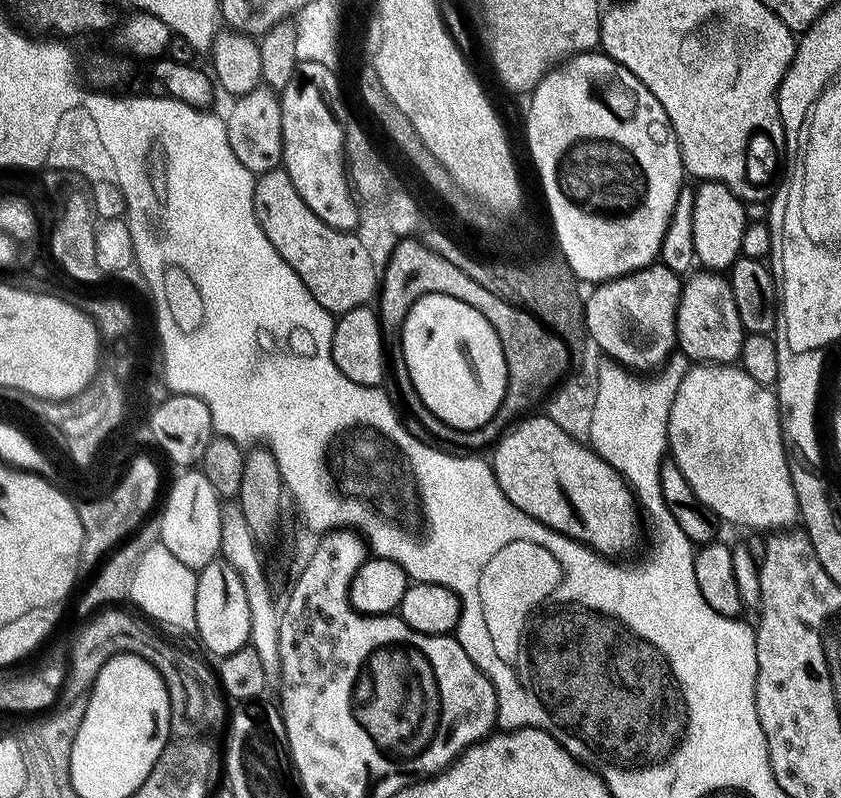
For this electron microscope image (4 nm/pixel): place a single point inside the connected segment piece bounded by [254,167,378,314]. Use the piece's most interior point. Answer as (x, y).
(333, 265)

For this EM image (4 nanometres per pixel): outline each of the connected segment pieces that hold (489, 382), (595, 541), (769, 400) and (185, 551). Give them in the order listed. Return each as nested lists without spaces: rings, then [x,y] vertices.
[[[431,293],[418,298],[418,302],[414,302],[406,314],[402,350],[410,378],[414,382],[414,390],[418,390],[429,413],[444,423],[441,425],[452,430],[480,428],[496,415],[508,389],[508,367],[502,354],[502,342],[498,342],[494,326],[490,326],[490,322],[486,322],[486,318],[482,318],[474,306],[442,293]]]
[[[547,414],[531,416],[524,418],[529,420],[521,419],[515,425],[516,429],[513,427],[505,431],[495,445],[496,453],[490,456],[492,473],[496,475],[498,486],[502,486],[506,498],[510,498],[518,510],[530,514],[530,518],[569,536],[571,540],[587,544],[601,556],[616,558],[619,552],[630,551],[640,536],[642,512],[637,497],[632,495],[631,488],[621,478],[620,472],[606,463],[587,443],[566,434],[566,430],[562,430],[562,426],[558,426],[558,422],[554,422]]]
[[[702,364],[689,367],[682,386],[674,394],[668,415],[668,447],[671,459],[686,474],[690,490],[721,521],[741,524],[748,530],[788,530],[797,523],[800,507],[788,464],[789,449],[780,425],[776,393],[771,387],[754,382],[744,369],[731,364]]]
[[[191,468],[179,474],[168,494],[164,510],[160,513],[160,543],[186,567],[199,570],[221,555],[220,539],[224,510],[223,507],[220,508],[220,497],[201,469]]]

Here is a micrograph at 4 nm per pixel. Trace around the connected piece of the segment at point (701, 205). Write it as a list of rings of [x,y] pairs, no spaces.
[[[713,180],[697,183],[694,188],[694,254],[696,264],[709,272],[723,273],[741,257],[742,234],[749,224],[744,213],[745,201],[739,200],[725,184]]]

